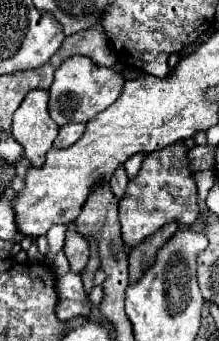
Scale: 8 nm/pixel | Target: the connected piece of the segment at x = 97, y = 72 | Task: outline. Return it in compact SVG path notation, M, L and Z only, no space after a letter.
M69 57L63 65L55 71L53 85L49 89L49 115L51 119L63 127L75 121L91 121L97 113L107 109L111 103L117 101L121 87L123 87L123 73L113 71L111 67L99 67L89 57Z

